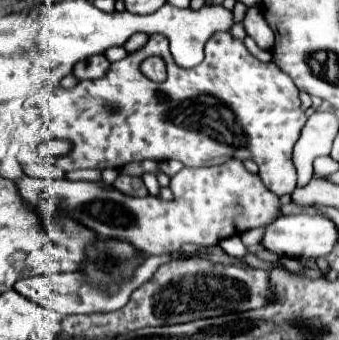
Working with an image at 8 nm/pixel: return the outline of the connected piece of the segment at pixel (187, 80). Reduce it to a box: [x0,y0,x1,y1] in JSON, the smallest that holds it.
[16,33,306,197]

